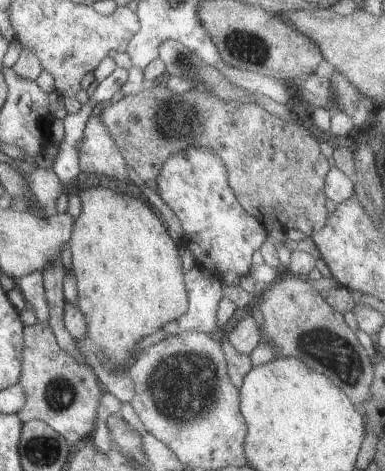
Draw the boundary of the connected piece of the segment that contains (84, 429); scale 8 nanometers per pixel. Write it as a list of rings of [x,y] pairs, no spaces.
[[[41,322],[23,328],[21,377],[18,382],[26,394],[25,406],[16,412],[21,422],[41,421],[65,437],[69,444],[78,445],[95,432],[97,408],[104,394],[90,366],[77,364],[71,354],[65,354],[49,326]]]

